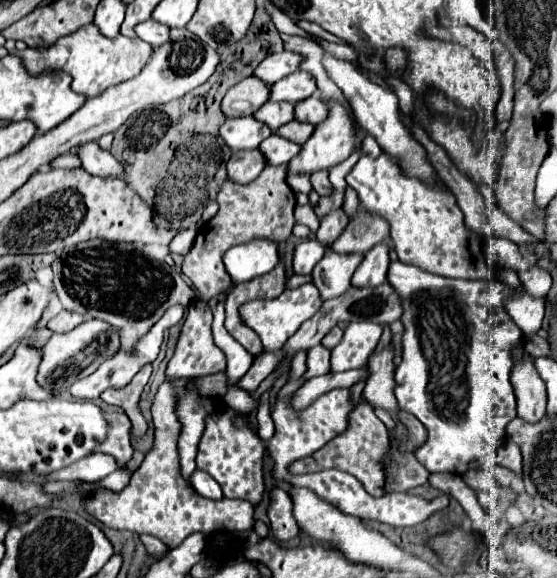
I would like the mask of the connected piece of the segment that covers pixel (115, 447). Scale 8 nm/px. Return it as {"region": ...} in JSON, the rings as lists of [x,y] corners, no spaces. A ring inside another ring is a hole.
{"region":[[[108,413],[108,419],[112,421],[112,429],[108,433],[108,439],[96,447],[96,451],[114,455],[120,467],[128,463],[132,457],[132,445],[130,445],[130,421],[124,413]]]}

